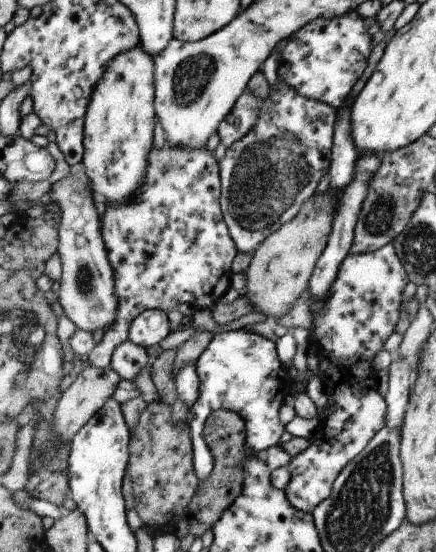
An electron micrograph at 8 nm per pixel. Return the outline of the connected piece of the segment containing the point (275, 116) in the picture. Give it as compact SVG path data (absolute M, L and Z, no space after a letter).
M280 79L278 80L281 84L280 89L275 91L274 88L270 89L269 96L262 101L262 108L259 111L259 121L255 125L253 130L250 130L246 137L241 140L235 141L229 149L226 151L225 156L219 162L220 164L220 175L221 175L221 208L223 209L224 219L227 221L231 229L232 237L239 247L240 252L254 253L259 245L262 245L267 237L270 237L272 233L276 233L279 229L282 229L289 221L295 219L299 215L303 205L310 199L318 187L318 183L322 181L322 177L329 173L331 168L331 161L333 158L333 145L335 141L335 127L338 123L338 109L326 102L302 95L297 89L294 89L291 85Z

